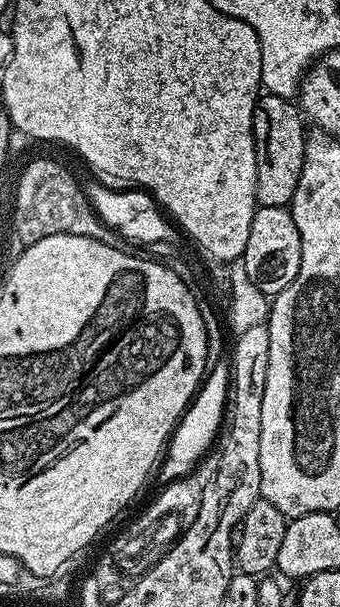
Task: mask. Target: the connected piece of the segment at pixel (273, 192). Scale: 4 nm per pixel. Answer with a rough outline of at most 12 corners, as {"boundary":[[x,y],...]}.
{"boundary":[[264,93],[253,109],[255,204],[289,206],[303,168],[301,108]]}

